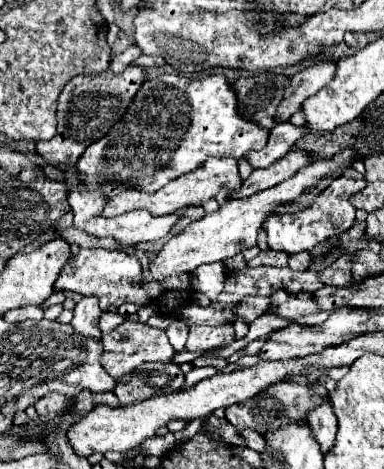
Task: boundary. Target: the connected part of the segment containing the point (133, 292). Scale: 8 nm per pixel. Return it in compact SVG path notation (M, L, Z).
M80 249L76 257L70 257L60 271L60 277L54 283L54 291L72 291L80 295L94 295L100 301L100 307L106 311L110 305L120 307L122 303L136 303L144 307L150 299L144 289L130 287L134 279L142 273L142 265L134 255L124 251L106 251L106 249Z

